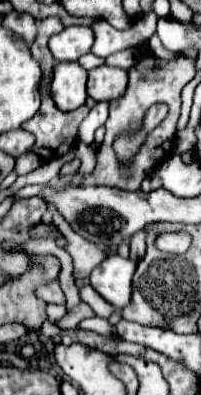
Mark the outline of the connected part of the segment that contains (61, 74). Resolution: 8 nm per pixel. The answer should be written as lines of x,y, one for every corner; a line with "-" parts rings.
63,62
55,64
51,96
59,110
71,112
85,104
87,92
87,70
79,62

